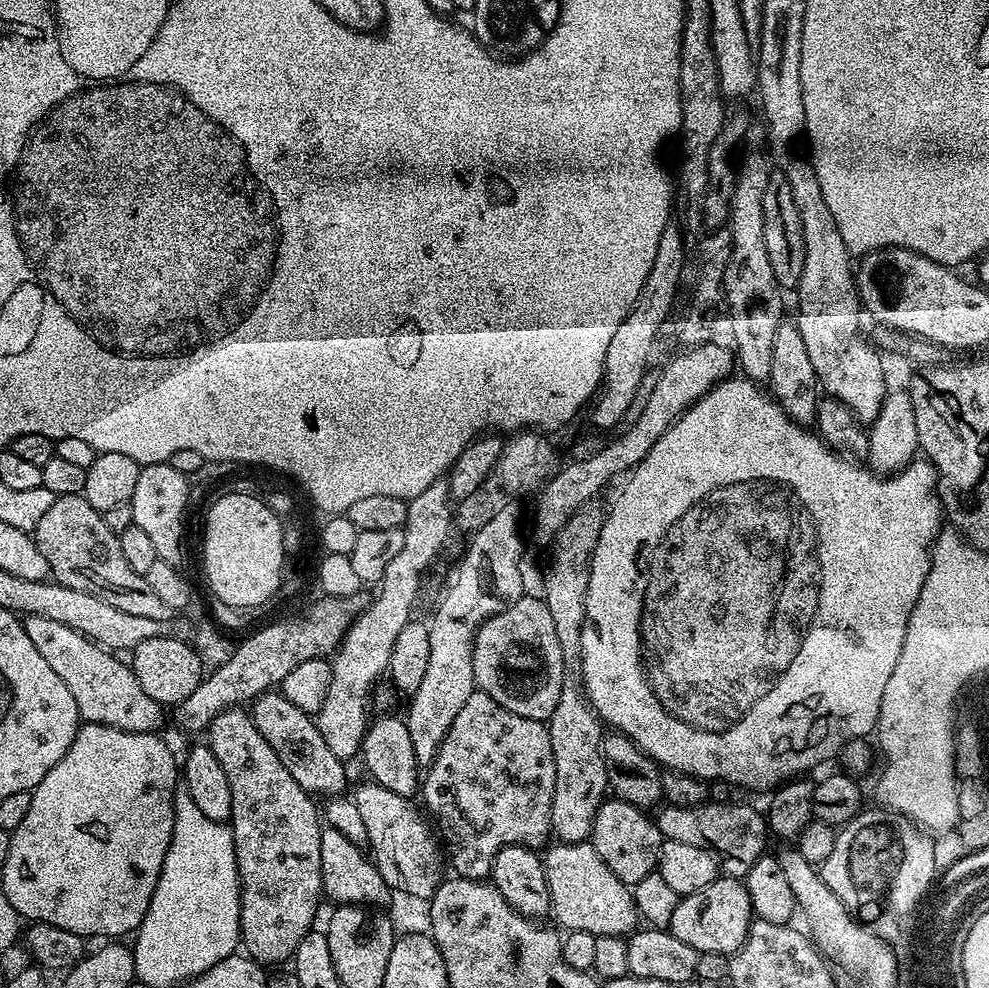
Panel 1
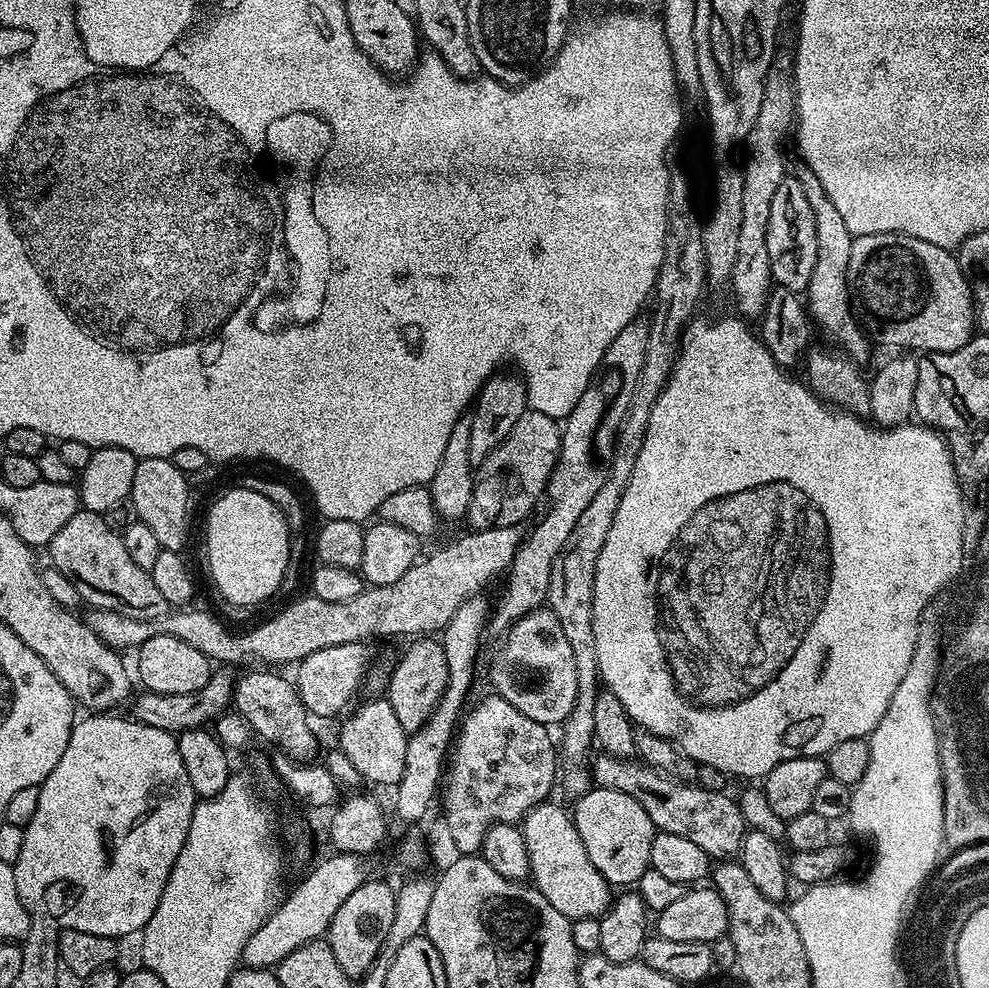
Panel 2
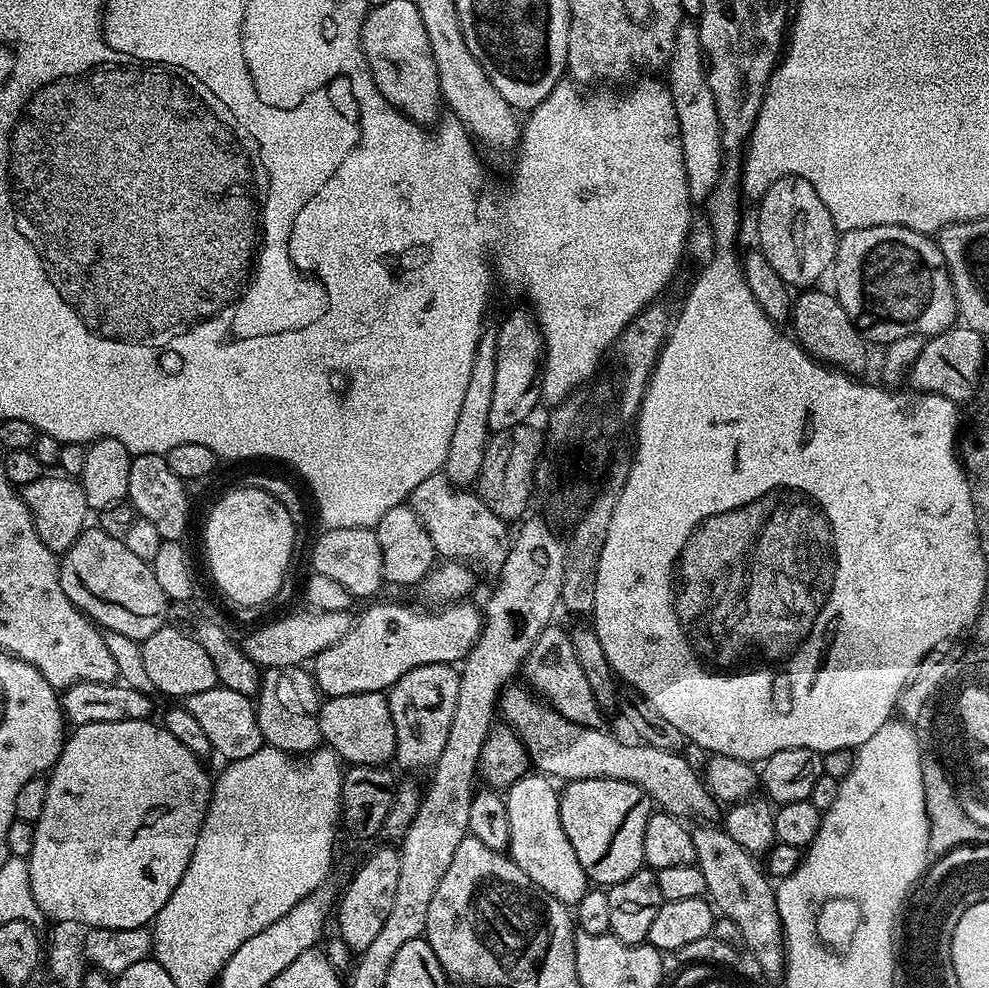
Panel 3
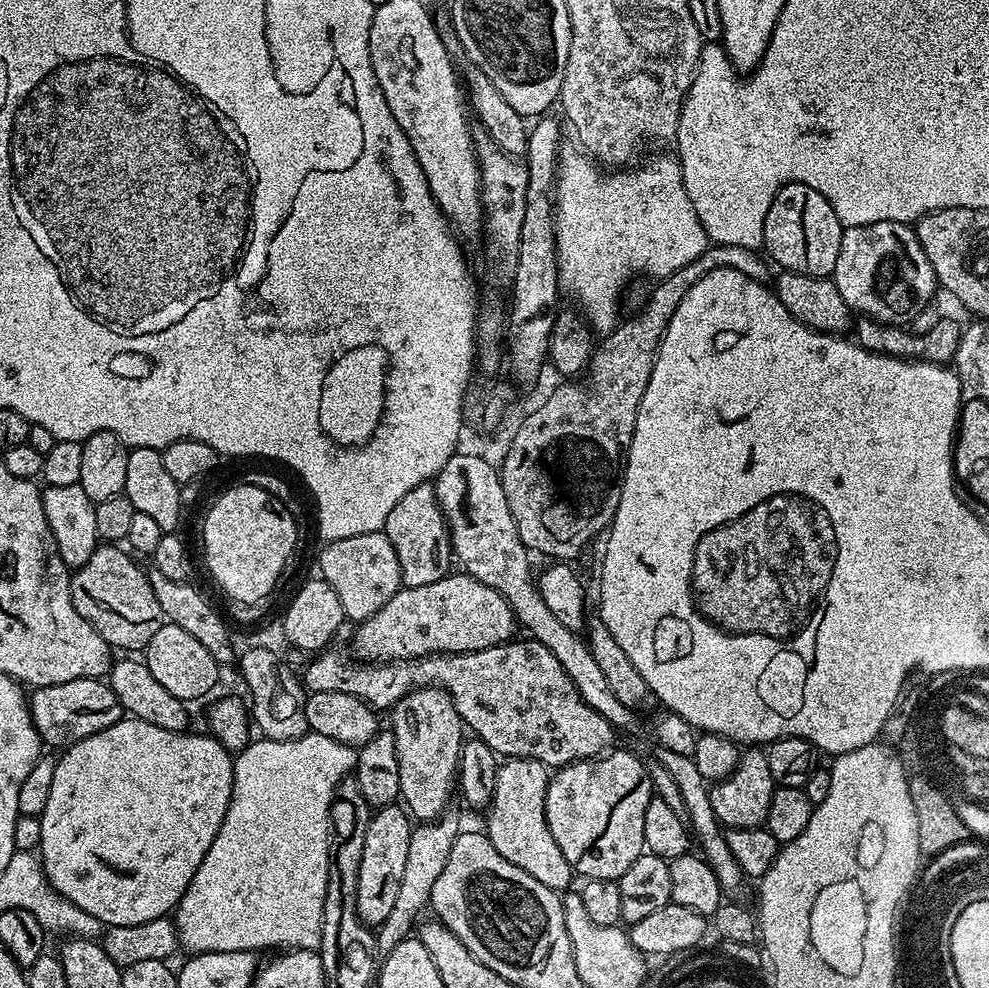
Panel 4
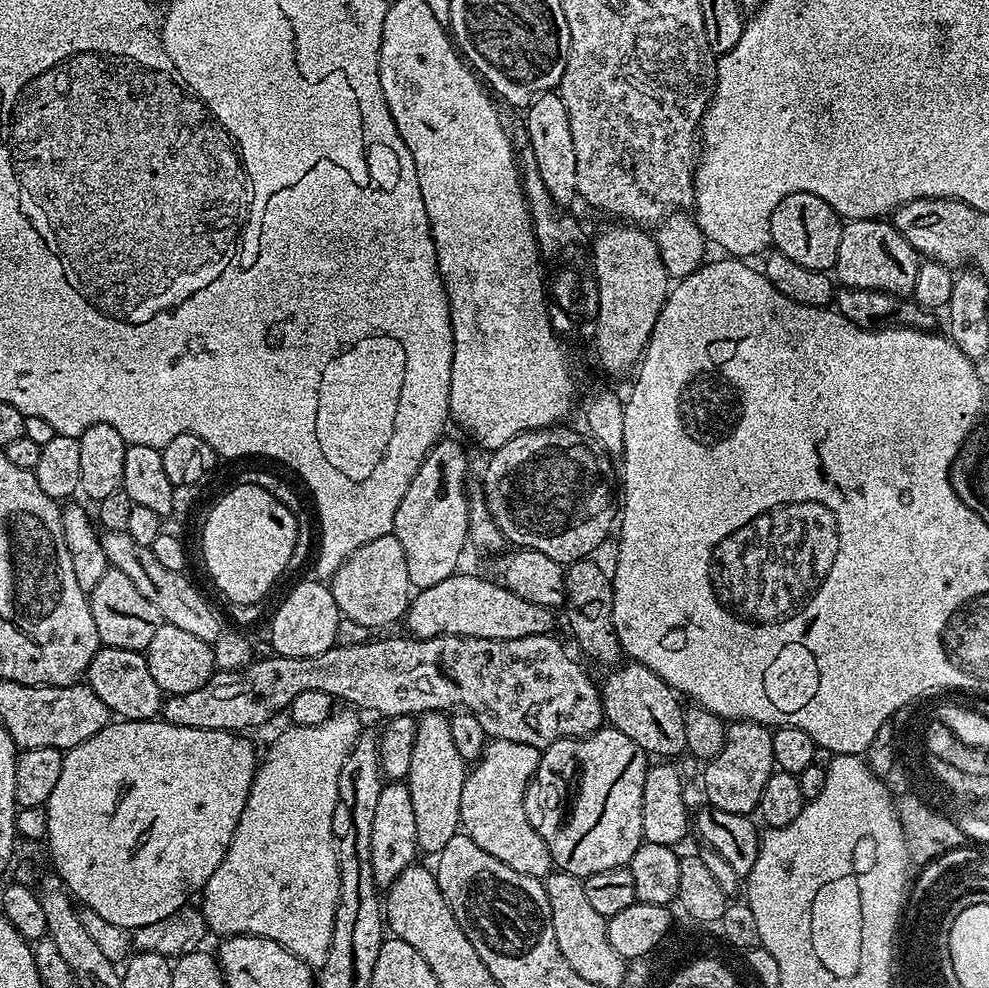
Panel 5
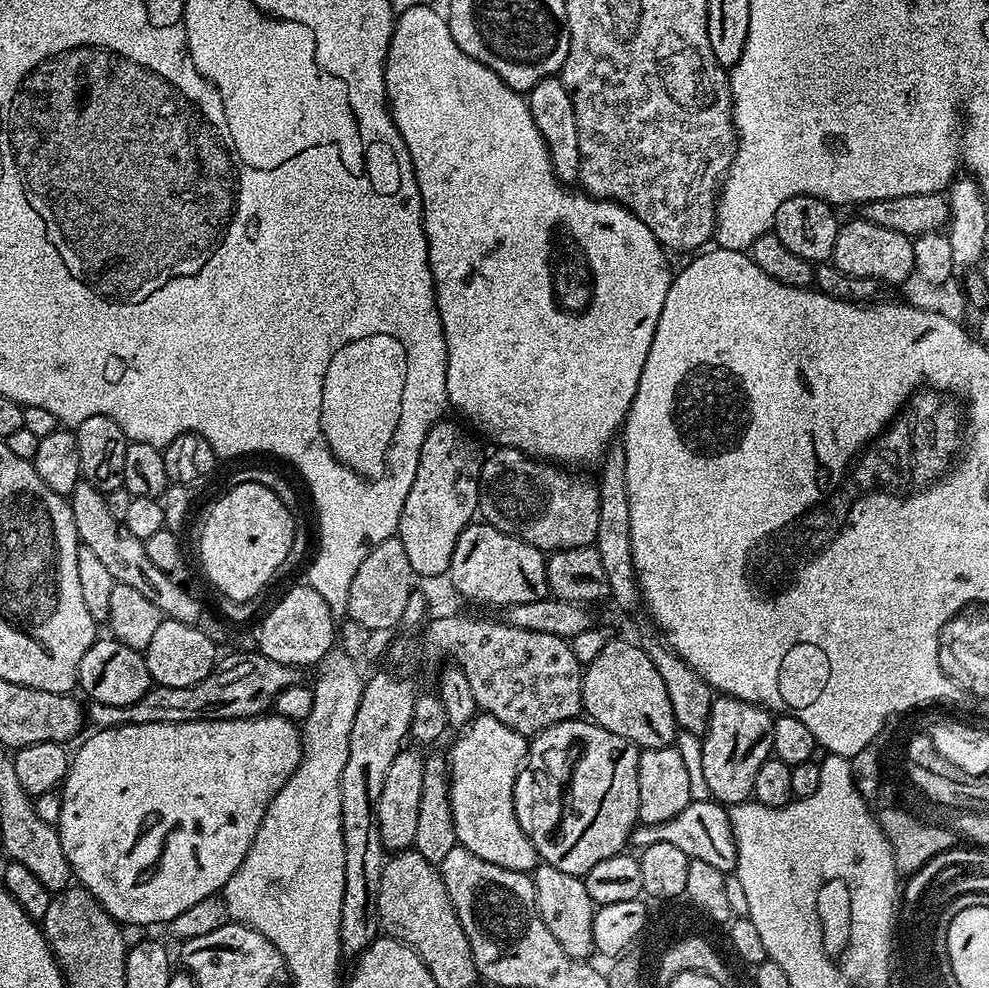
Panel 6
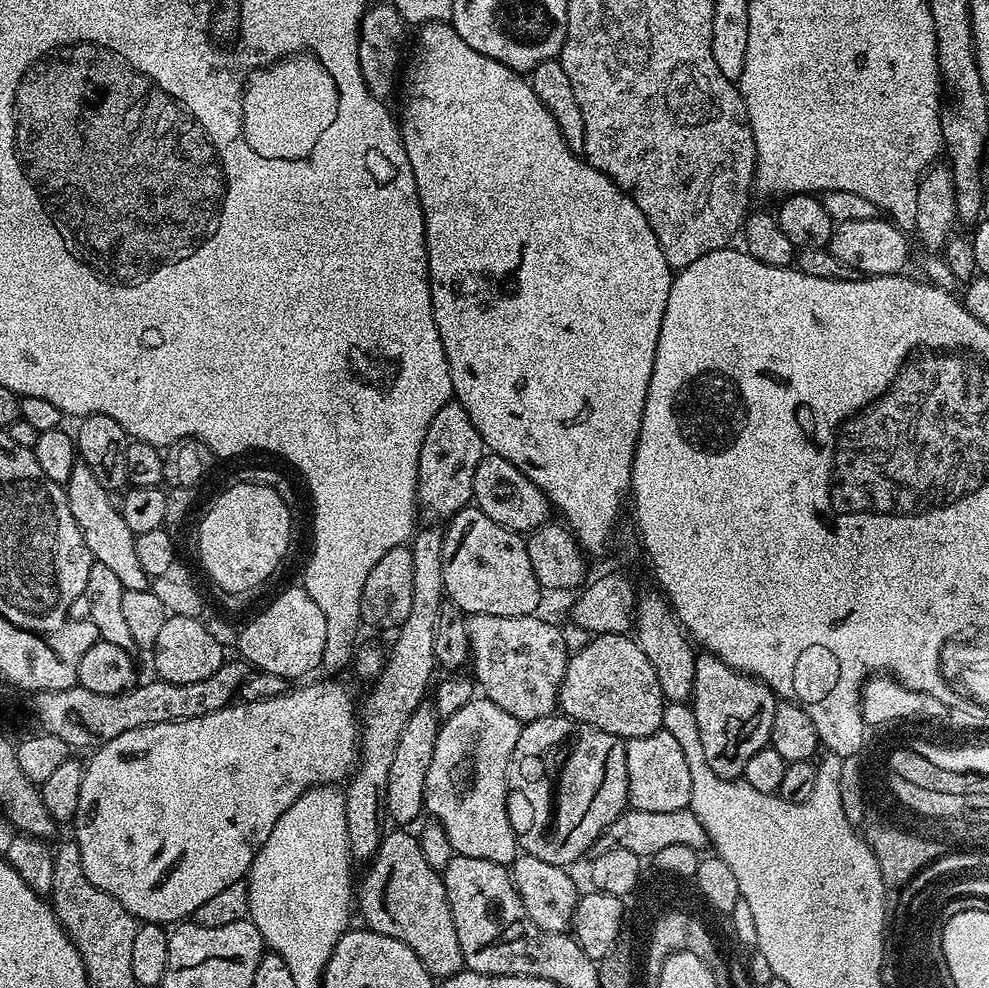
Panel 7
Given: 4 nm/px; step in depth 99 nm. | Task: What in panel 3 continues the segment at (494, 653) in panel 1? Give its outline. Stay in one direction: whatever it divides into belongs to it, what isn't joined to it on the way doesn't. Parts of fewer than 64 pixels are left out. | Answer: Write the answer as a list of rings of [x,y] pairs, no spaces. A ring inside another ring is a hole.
[[[551,624],[544,628],[537,640],[536,650],[533,650],[524,661],[522,674],[528,680],[527,685],[538,693],[542,700],[558,709],[564,718],[588,728],[604,728],[606,722],[602,716],[603,711],[590,690],[590,682],[582,671],[577,655],[574,654],[571,635],[557,626]]]

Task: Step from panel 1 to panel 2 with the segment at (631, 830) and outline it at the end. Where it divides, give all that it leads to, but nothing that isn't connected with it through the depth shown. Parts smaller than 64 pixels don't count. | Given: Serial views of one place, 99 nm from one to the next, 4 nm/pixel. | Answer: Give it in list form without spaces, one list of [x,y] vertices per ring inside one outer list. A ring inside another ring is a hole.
[[[589,787],[588,791],[583,796],[575,801],[576,812],[571,813],[571,818],[576,823],[578,830],[578,838],[582,838],[582,846],[586,846],[586,854],[590,854],[590,862],[594,862],[594,870],[598,870],[598,874],[602,874],[602,878],[608,880],[609,885],[617,886],[616,884],[624,884],[620,886],[636,886],[639,885],[642,874],[650,867],[650,846],[652,845],[652,837],[654,829],[650,818],[646,814],[646,810],[638,803],[634,802],[634,798],[630,798],[630,794],[622,794],[622,790],[614,790],[613,788],[597,788]]]

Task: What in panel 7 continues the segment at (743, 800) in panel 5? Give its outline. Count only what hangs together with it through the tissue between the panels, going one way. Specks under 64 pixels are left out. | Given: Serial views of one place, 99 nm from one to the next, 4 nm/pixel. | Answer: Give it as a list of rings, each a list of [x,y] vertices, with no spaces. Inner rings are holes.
[[[700,654],[696,657],[696,677],[690,703],[694,718],[698,722],[698,738],[702,738],[702,754],[706,762],[710,762],[710,770],[727,780],[743,777],[746,762],[750,762],[750,758],[754,758],[758,750],[769,747],[774,726],[774,710],[778,703],[776,693],[755,676],[748,676],[726,666],[726,662],[722,662],[717,656]]]

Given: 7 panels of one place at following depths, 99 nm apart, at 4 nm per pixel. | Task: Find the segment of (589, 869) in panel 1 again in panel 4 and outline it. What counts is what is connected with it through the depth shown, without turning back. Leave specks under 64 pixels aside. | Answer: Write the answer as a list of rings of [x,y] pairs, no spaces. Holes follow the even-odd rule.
[[[523,758],[505,759],[498,770],[492,802],[486,809],[486,835],[494,850],[498,850],[506,862],[514,862],[514,866],[526,870],[530,878],[538,878],[542,886],[560,894],[573,887],[574,873],[562,850],[558,850],[558,842],[554,842],[554,834],[550,834],[546,822],[544,807],[549,779],[549,769],[542,762]]]

